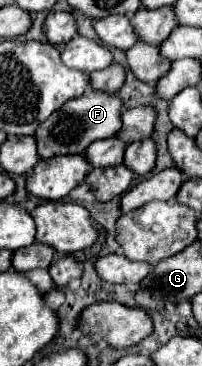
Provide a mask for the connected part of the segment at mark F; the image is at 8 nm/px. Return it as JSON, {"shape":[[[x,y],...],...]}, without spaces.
{"shape":[[[87,92],[83,98],[73,98],[67,106],[61,106],[55,114],[51,114],[45,122],[39,124],[35,132],[37,152],[41,158],[65,156],[65,154],[83,154],[91,142],[113,138],[121,130],[121,100],[117,94],[105,92]]]}

